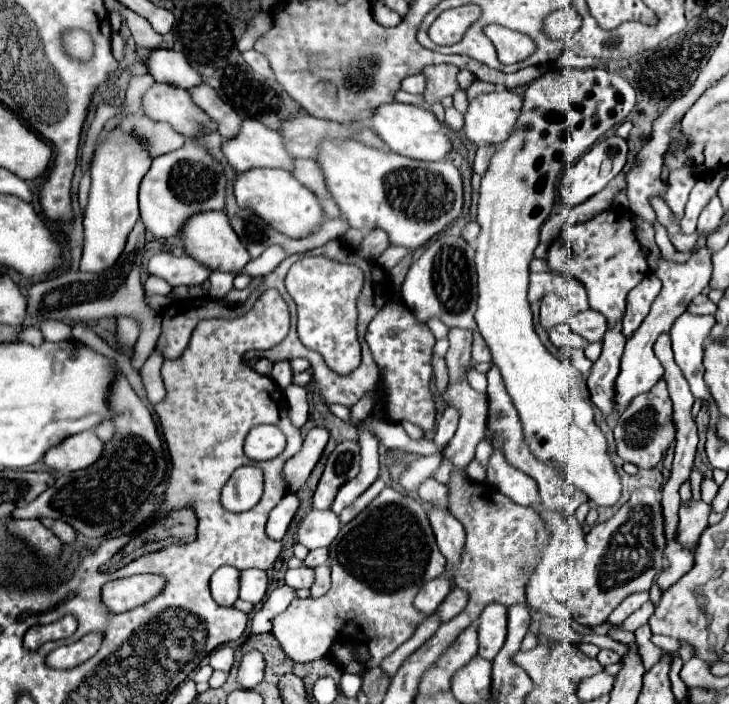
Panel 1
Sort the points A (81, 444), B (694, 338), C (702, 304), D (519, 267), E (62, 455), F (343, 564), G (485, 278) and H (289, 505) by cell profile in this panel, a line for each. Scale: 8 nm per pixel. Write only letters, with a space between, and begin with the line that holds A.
A E
B
C
D G
F
H

